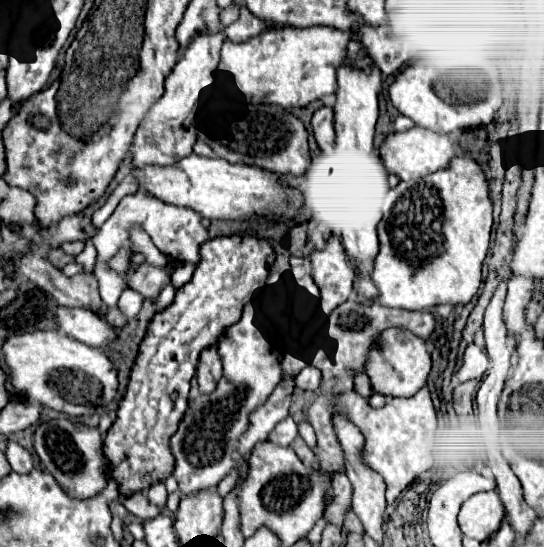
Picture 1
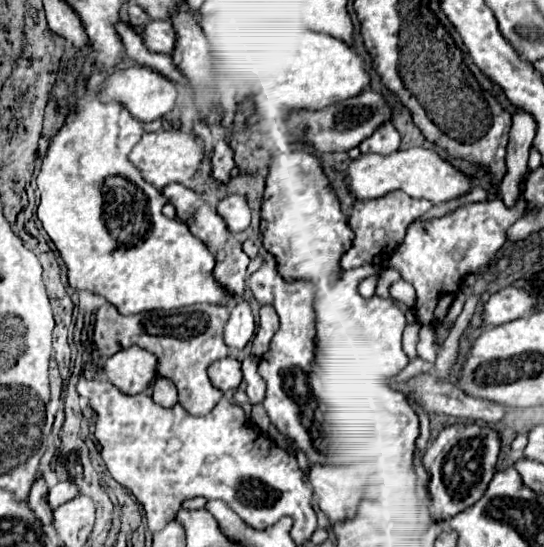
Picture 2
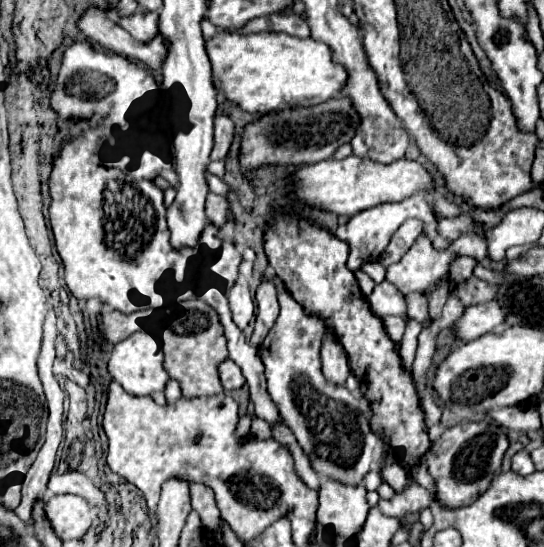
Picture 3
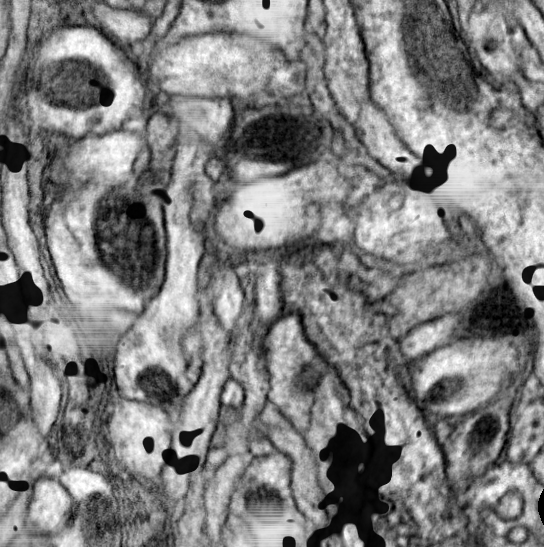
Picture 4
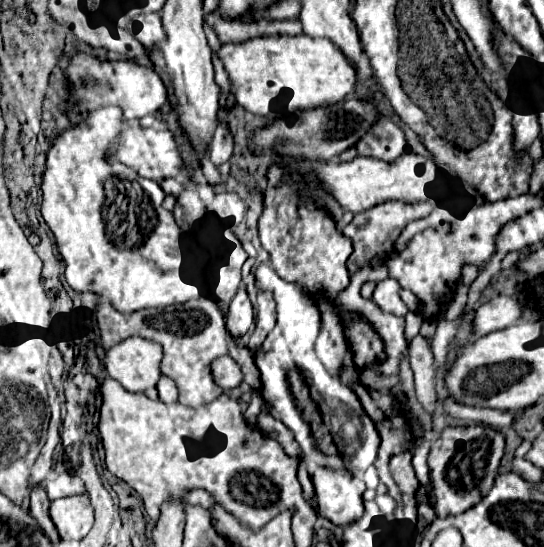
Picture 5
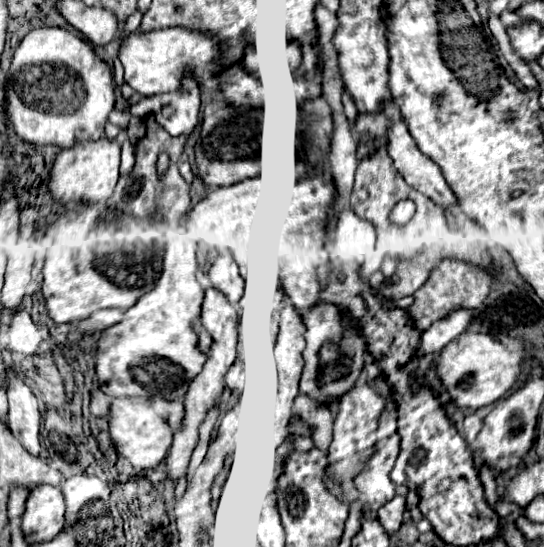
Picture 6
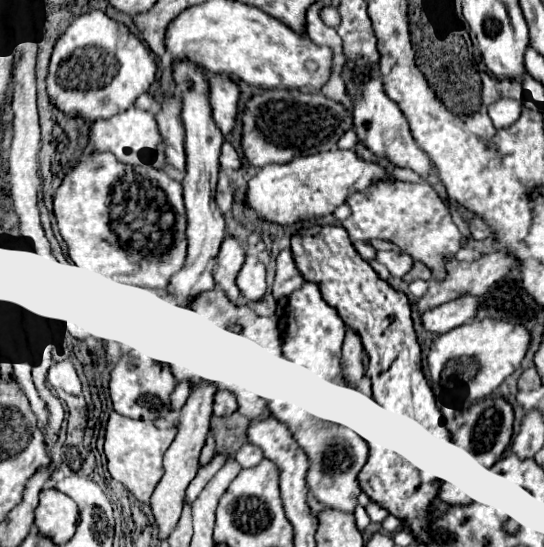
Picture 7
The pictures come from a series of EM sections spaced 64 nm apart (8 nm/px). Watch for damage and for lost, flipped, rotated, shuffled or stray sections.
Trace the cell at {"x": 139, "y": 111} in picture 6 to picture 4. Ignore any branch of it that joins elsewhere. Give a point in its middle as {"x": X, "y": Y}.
{"x": 209, "y": 118}

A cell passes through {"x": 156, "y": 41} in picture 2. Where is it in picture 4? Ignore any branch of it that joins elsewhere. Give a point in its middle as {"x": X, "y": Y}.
{"x": 132, "y": 25}

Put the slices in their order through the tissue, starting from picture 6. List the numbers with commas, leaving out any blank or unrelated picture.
6, 4, 7, 1, 3, 5, 2

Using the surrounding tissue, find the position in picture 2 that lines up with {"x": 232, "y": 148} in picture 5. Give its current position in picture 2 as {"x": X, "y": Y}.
{"x": 233, "y": 153}

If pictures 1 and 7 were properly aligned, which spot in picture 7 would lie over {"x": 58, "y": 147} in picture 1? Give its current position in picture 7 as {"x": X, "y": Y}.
{"x": 490, "y": 141}

